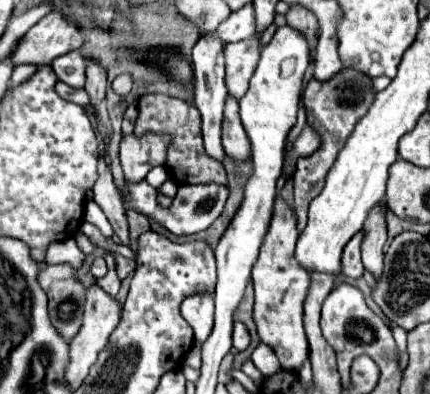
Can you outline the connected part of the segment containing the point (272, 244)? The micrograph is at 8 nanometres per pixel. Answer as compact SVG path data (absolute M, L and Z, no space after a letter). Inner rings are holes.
M275 200L275 210L271 226L261 244L259 258L253 266L253 284L255 284L255 304L253 304L253 322L257 326L259 338L273 348L281 368L293 374L299 374L299 368L309 360L309 342L303 326L303 302L311 284L309 272L295 262L295 242L297 242L297 218L293 210L281 200Z

